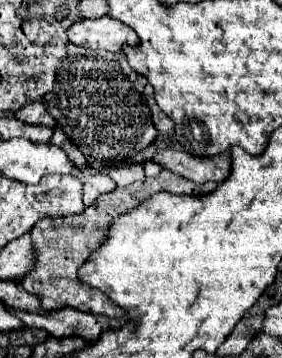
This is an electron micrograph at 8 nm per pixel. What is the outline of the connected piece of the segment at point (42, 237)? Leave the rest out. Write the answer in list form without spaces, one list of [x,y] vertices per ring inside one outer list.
[[[164,169],[158,177],[146,177],[140,183],[132,183],[130,187],[116,189],[116,191],[100,197],[100,201],[86,207],[86,211],[82,215],[70,215],[70,217],[60,217],[60,219],[42,219],[38,223],[40,227],[34,227],[34,231],[32,231],[34,247],[38,249],[40,257],[38,257],[32,273],[28,273],[24,279],[20,279],[22,287],[28,293],[36,293],[40,297],[44,309],[48,309],[48,311],[62,309],[62,307],[74,307],[82,313],[106,315],[112,319],[124,317],[122,307],[118,307],[114,301],[104,297],[102,291],[96,291],[78,279],[78,269],[106,241],[104,237],[108,233],[108,227],[118,215],[128,213],[130,209],[144,203],[150,195],[160,193],[160,191],[168,191],[168,193],[176,193],[176,195],[200,195],[200,187],[196,183]]]

